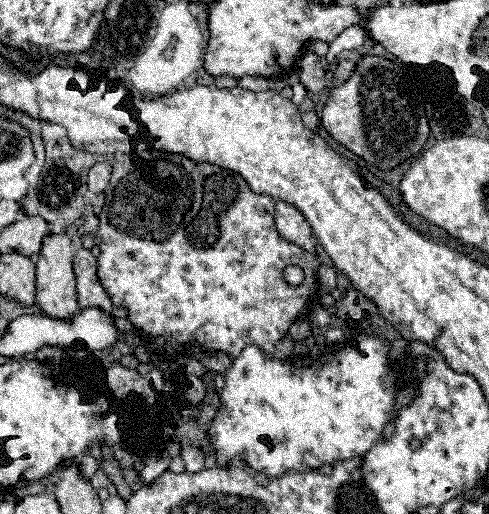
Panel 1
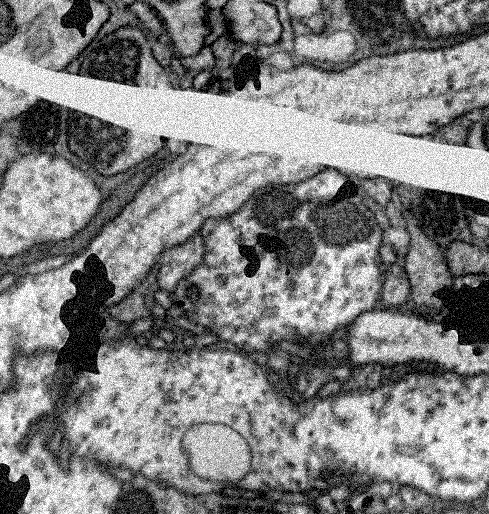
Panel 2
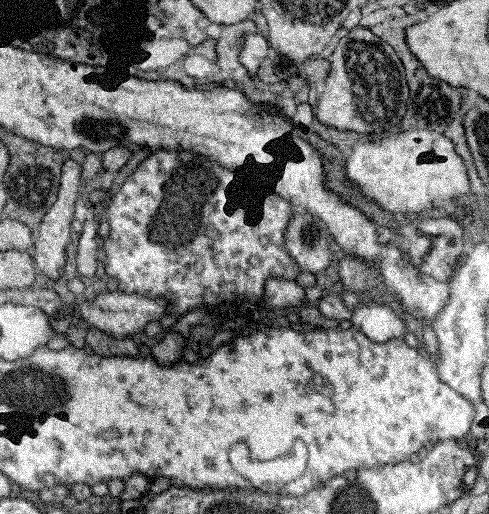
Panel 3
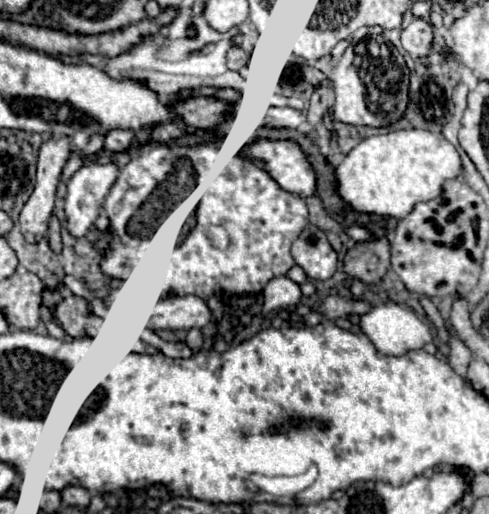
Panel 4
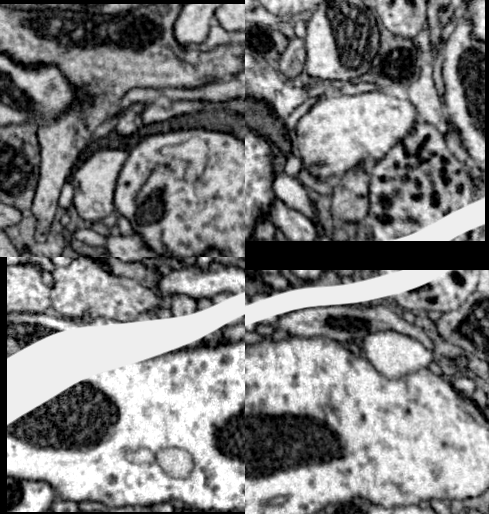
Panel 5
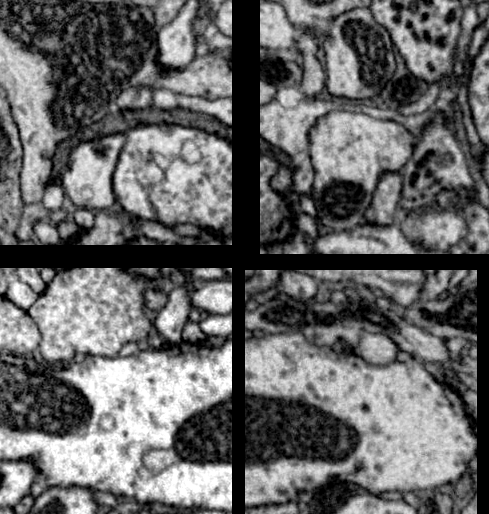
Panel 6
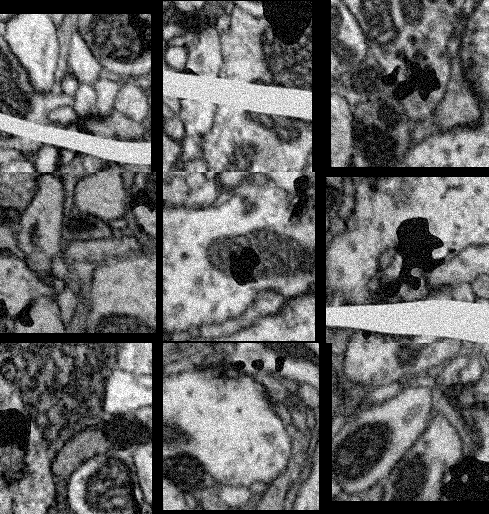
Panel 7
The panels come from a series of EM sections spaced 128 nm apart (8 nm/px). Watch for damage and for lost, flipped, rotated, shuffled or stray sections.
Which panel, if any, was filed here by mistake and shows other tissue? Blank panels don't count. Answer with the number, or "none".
none

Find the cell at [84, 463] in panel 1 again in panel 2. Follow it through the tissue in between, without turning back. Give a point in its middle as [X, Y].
[414, 500]

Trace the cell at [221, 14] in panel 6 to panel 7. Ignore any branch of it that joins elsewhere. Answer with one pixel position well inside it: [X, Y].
[101, 196]

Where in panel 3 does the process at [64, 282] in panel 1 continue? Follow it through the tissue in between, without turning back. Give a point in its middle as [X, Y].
[55, 230]

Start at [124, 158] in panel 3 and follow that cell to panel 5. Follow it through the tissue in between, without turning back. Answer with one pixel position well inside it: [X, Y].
[131, 120]

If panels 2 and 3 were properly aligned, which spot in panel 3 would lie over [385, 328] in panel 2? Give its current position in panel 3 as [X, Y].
[98, 311]

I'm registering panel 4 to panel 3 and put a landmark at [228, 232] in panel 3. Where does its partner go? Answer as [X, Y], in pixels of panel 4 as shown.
[234, 235]

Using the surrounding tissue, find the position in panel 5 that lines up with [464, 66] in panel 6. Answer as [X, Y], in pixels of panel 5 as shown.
[440, 40]

